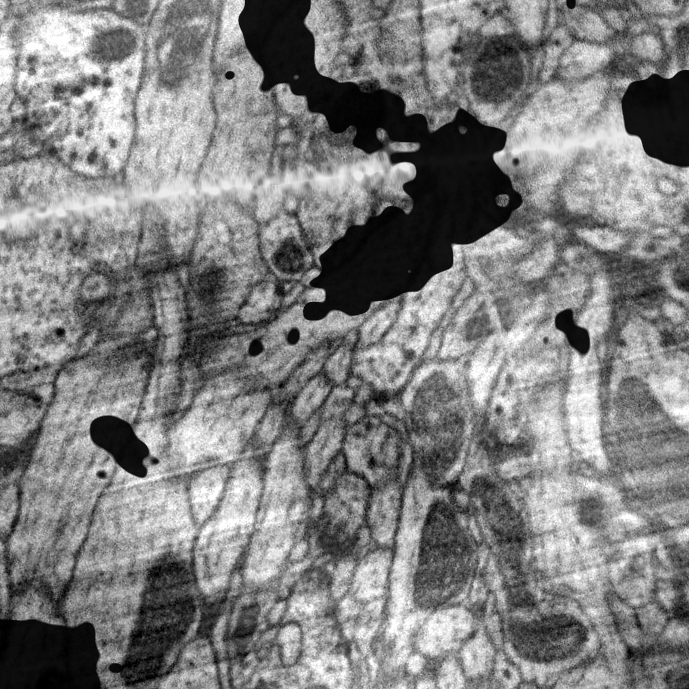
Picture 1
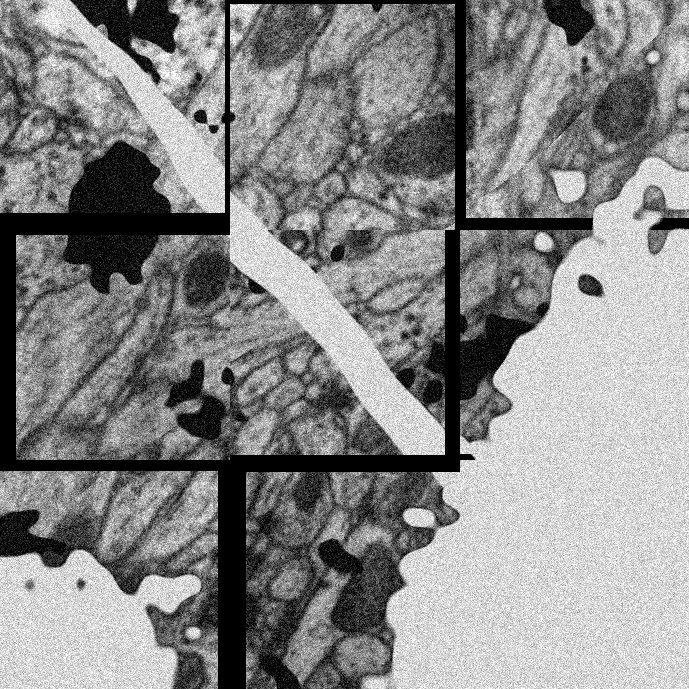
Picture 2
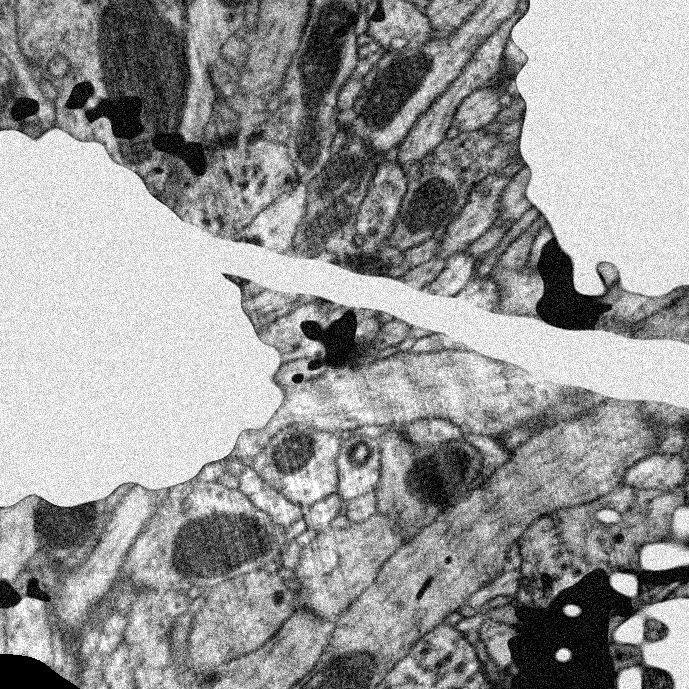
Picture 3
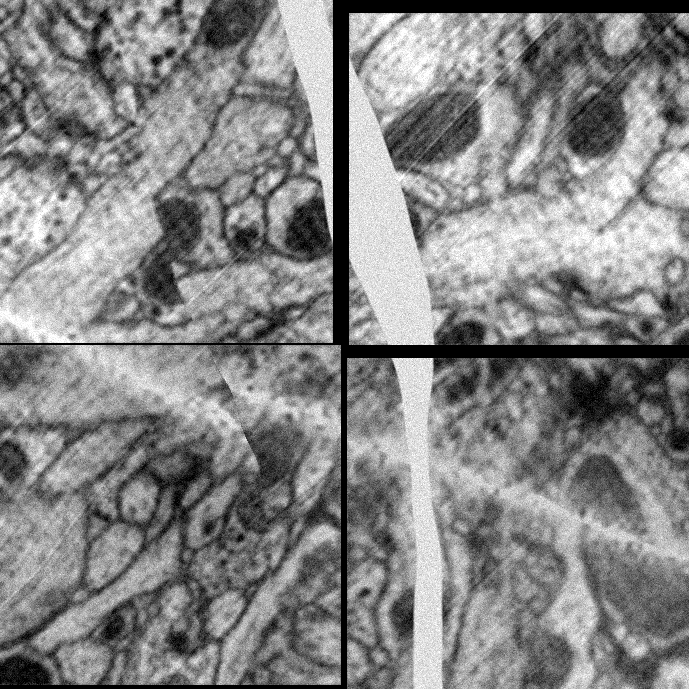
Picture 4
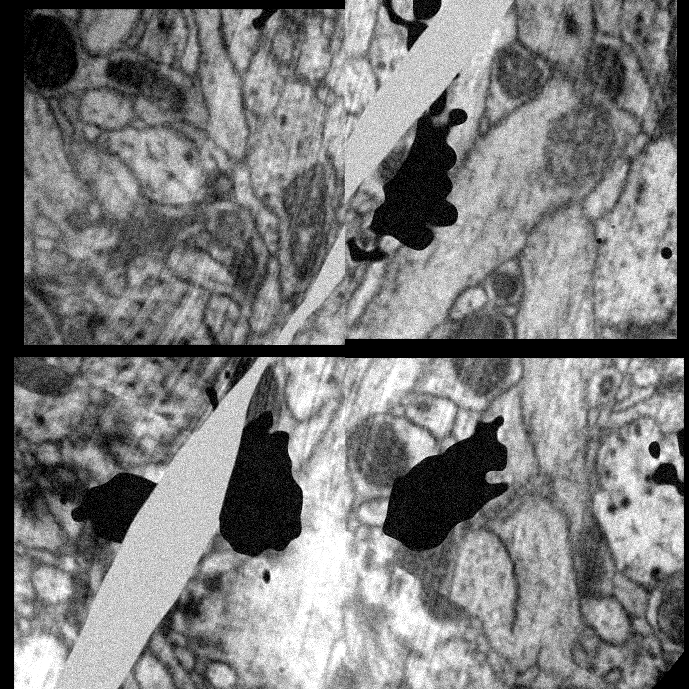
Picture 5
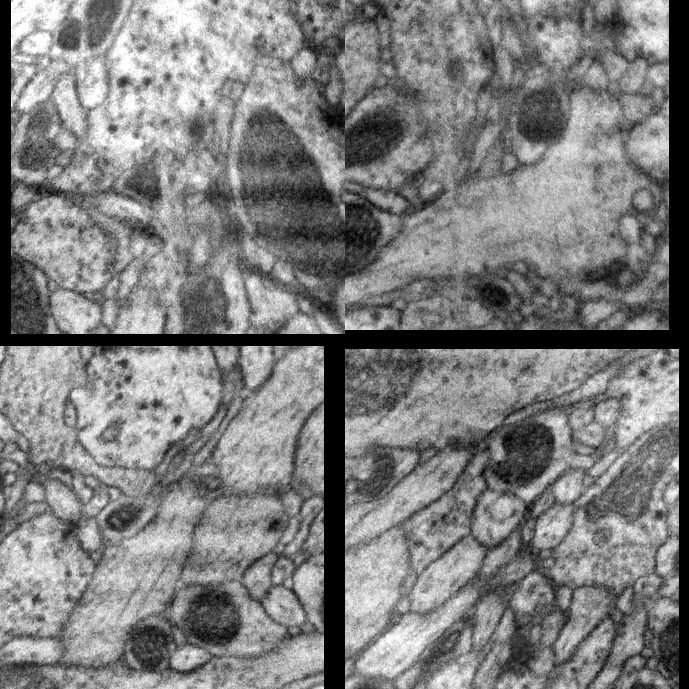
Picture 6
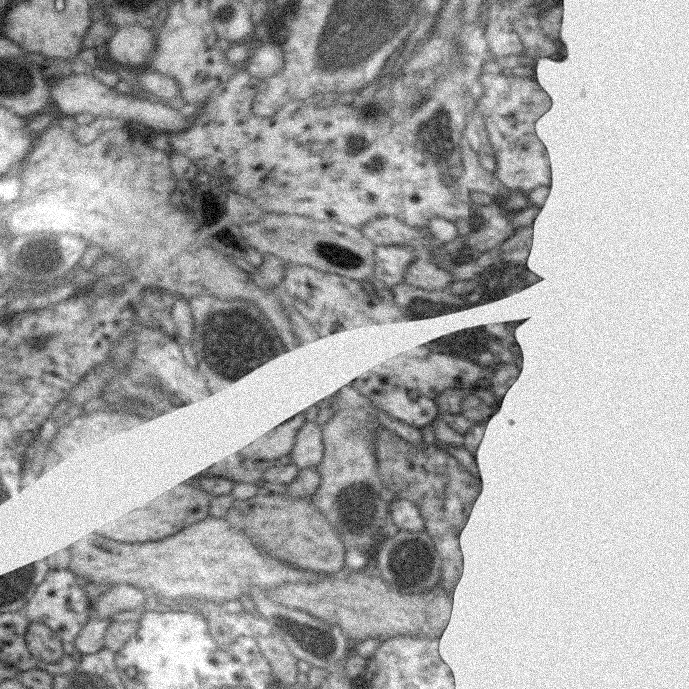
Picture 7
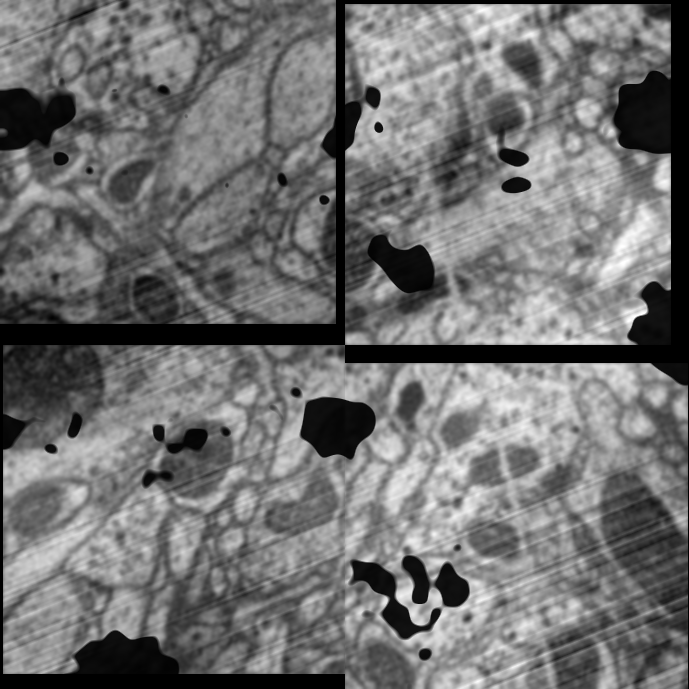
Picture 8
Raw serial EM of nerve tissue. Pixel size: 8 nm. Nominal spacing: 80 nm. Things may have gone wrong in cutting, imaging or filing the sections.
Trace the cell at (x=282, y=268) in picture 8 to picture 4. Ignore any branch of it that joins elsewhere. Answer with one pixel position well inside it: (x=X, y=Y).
(x=244, y=224)

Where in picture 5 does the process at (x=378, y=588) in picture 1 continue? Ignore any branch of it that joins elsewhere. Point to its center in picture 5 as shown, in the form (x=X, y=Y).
(x=261, y=84)

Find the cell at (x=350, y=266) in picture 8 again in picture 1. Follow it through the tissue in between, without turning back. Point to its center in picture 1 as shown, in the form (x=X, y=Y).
(x=334, y=219)

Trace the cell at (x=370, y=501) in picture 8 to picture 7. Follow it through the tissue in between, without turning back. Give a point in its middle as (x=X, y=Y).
(x=425, y=274)

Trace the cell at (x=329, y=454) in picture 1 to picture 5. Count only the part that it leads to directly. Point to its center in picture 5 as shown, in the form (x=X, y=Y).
(x=339, y=136)

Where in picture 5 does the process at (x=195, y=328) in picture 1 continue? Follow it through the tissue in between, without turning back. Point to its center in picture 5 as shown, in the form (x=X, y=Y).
(x=474, y=374)

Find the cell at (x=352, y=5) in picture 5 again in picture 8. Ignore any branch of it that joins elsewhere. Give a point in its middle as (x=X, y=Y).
(x=122, y=620)

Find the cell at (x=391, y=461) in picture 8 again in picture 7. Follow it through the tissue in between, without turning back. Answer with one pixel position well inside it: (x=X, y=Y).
(x=390, y=260)

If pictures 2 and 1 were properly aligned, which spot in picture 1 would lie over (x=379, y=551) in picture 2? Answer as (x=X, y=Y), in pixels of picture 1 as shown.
(x=439, y=521)

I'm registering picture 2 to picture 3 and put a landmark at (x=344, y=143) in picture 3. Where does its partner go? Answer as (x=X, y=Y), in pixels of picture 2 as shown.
(x=399, y=538)

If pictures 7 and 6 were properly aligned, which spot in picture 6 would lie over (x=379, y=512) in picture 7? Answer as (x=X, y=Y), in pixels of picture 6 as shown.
(x=199, y=642)

